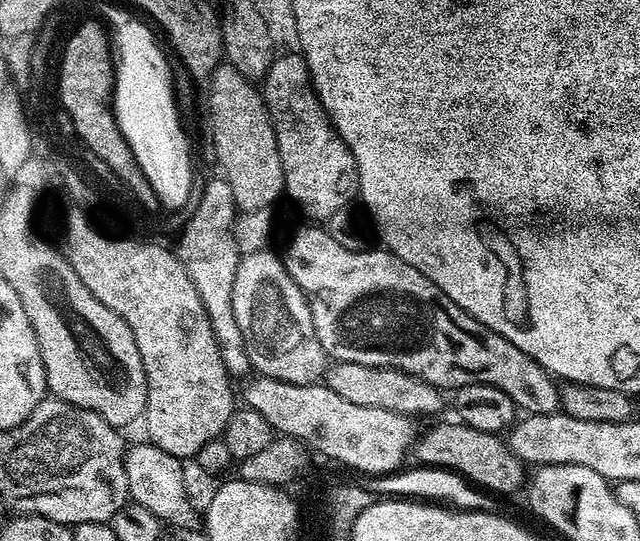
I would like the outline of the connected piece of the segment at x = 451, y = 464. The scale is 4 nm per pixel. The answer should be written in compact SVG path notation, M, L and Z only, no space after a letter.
M454 423L454 425L433 425L426 433L424 430L418 436L415 444L412 446L411 453L412 456L415 455L418 457L417 461L422 466L433 466L435 468L449 469L451 472L460 473L466 481L472 482L473 485L493 495L498 495L497 493L515 492L520 485L522 488L523 482L527 477L527 473L524 473L526 470L523 468L523 462L513 454L508 444L498 434L484 433L470 425L462 425L460 423Z

